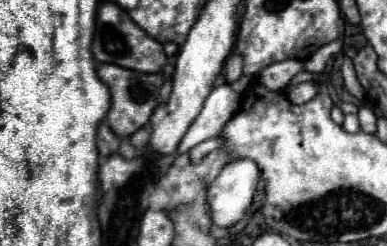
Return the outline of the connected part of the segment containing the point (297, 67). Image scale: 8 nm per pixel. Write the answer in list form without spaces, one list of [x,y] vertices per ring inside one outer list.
[[[283,60],[277,64],[269,64],[269,68],[263,68],[259,74],[259,82],[269,90],[285,90],[289,80],[301,70],[305,70],[301,60]]]

